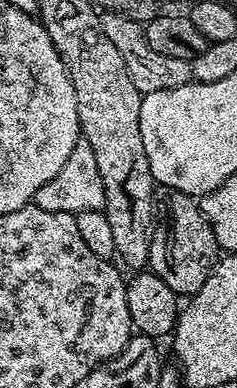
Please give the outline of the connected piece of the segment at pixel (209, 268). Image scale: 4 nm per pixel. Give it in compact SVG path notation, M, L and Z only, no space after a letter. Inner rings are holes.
M167 190L157 204L154 240L150 243L148 267L178 296L199 292L215 268L221 249L200 203L183 192Z

